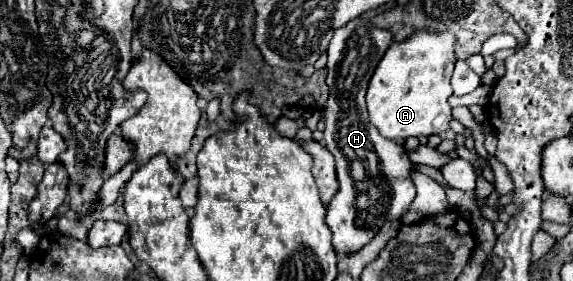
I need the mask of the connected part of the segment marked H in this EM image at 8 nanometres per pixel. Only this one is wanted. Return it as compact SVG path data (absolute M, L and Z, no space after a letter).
M355 18L345 24L345 28L339 28L327 48L329 60L327 60L327 86L331 90L331 96L325 104L327 116L325 116L325 132L323 132L323 144L325 148L335 156L337 166L337 178L339 178L339 192L327 206L327 224L333 230L333 248L337 254L353 254L359 252L365 244L371 242L371 238L377 234L381 224L385 222L385 216L401 216L409 210L413 198L415 198L415 184L411 182L409 174L413 170L413 162L407 158L401 144L383 138L377 128L369 122L367 106L365 106L365 90L369 84L369 78L373 76L379 60L383 58L385 50L389 48L393 36L389 30L375 28L365 18Z

